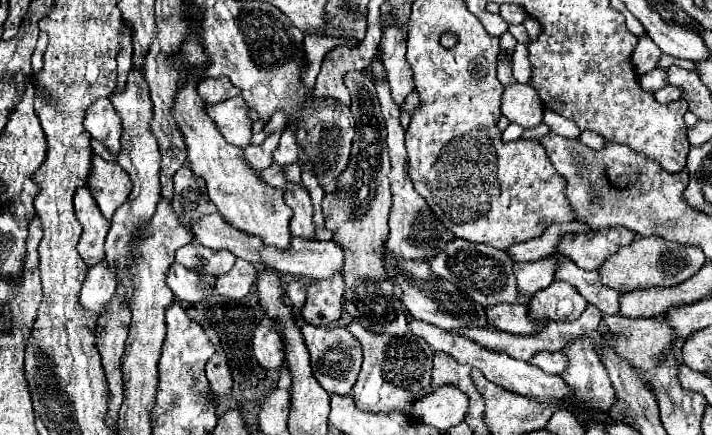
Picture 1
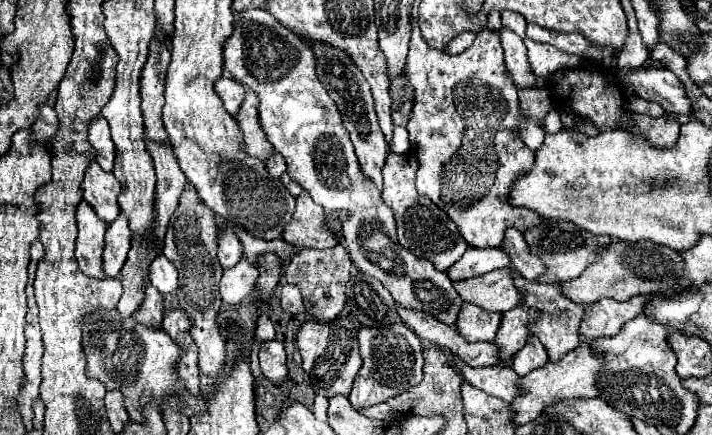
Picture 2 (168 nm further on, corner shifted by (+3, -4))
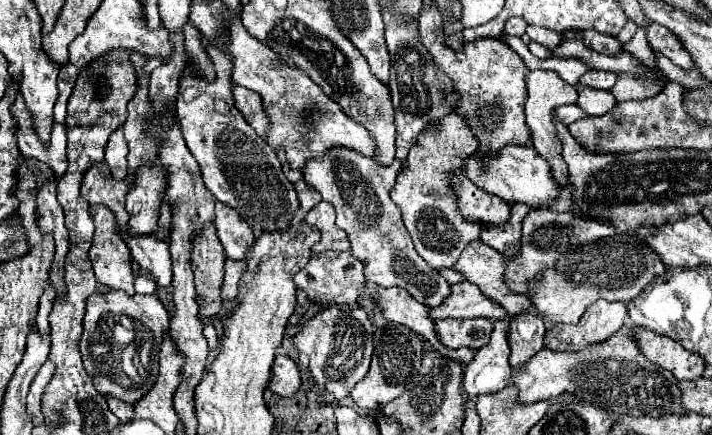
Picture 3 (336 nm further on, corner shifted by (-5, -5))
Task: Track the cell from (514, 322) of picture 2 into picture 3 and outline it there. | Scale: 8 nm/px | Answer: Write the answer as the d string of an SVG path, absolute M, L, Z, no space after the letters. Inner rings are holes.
M510 317L494 321L494 331L488 345L480 347L474 355L474 361L466 367L462 385L470 397L500 391L510 383L512 367L508 363L510 357L508 329Z

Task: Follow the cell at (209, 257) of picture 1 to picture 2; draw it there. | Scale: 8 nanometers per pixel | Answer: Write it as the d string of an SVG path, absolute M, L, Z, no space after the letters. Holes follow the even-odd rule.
M218 226L217 237L218 260L220 260L222 268L230 268L230 266L234 266L234 262L238 262L242 258L242 244L238 242L238 238L234 238L234 232L229 228L222 230Z

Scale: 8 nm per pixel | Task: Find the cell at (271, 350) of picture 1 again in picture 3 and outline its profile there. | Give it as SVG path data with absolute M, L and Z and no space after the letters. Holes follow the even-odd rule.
M276 355L274 361L274 377L268 383L268 389L282 395L282 397L292 397L300 389L300 371L288 355Z

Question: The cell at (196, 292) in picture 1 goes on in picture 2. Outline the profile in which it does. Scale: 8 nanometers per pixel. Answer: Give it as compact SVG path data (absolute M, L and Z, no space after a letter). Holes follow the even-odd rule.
M158 256L152 264L150 264L150 272L152 272L152 286L160 292L160 294L172 294L178 288L178 274L176 268L172 266L172 262L168 262L166 256Z

